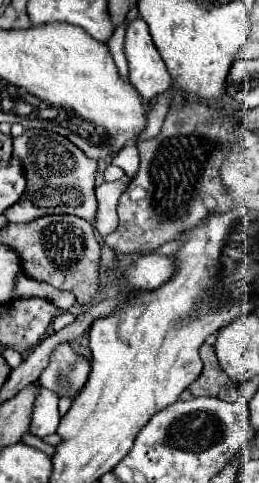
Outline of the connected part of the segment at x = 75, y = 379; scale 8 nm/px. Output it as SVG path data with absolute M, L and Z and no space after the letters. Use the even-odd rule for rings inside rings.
M61 343L55 349L47 369L41 373L39 381L45 389L51 391L67 389L71 393L79 393L87 383L89 373L91 373L91 361L87 357L79 357L79 353L69 343ZM61 379L67 383L67 387L59 385Z

